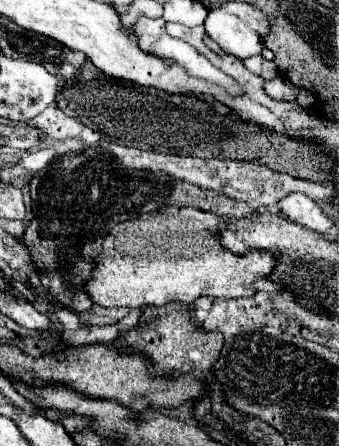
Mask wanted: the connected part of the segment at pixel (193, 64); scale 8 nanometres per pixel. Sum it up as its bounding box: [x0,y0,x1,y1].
[134,18,242,96]

